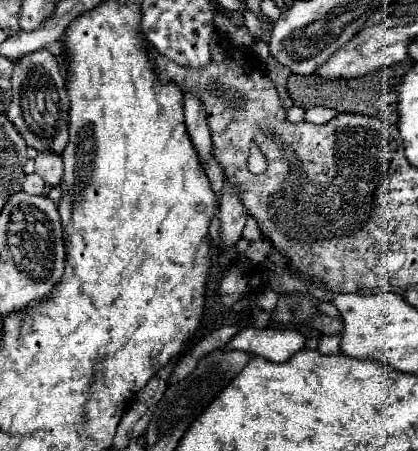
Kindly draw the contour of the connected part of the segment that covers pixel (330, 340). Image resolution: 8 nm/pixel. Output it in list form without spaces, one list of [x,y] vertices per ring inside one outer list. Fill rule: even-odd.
[[[325,335],[325,337],[321,337],[321,343],[319,343],[321,353],[335,355],[335,353],[341,351],[339,347],[341,347],[341,335]]]

